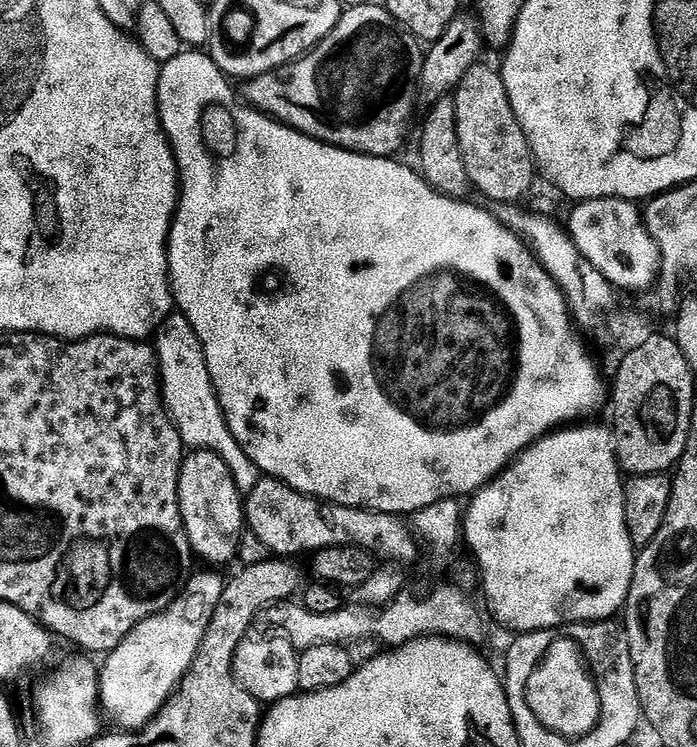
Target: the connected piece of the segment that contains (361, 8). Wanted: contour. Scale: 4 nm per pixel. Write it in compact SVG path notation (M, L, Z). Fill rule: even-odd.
M356 4L349 12L348 9L341 11L338 26L334 26L332 33L316 48L291 64L252 77L243 85L242 96L256 111L324 144L344 148L347 152L360 152L363 156L391 157L418 105L425 55L421 41L409 36L408 31L388 13L387 7Z

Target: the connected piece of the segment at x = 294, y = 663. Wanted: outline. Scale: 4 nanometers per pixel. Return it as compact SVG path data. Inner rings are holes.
M261 626L253 627L247 632L234 654L234 674L237 682L255 700L271 706L278 700L285 700L287 696L297 695L300 688L300 652L286 638L283 631L271 630L267 632Z

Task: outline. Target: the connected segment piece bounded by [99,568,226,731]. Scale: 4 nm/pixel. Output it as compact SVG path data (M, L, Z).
M215 569L202 570L189 577L175 602L132 628L130 634L105 657L104 668L102 664L99 673L101 707L125 731L139 731L160 712L179 687L205 638L226 580Z

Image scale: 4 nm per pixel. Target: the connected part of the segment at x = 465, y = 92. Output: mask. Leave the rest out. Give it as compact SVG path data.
M478 62L462 78L462 82L454 90L457 102L458 142L464 156L468 183L473 189L477 188L482 195L488 196L489 201L498 200L512 204L523 201L523 196L532 188L532 179L537 179L538 169L532 156L532 147L518 122L512 109L510 98L506 94L504 77L485 62Z

